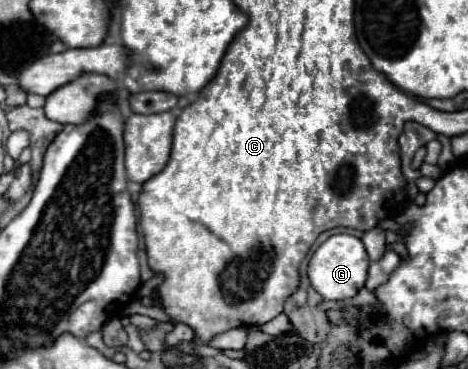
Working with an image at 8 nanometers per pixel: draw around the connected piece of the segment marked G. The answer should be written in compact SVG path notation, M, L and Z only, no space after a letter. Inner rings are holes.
M331 235L325 243L317 247L309 261L309 279L313 289L327 301L343 301L357 295L367 281L367 265L371 265L367 251L363 249L363 241L353 235Z

